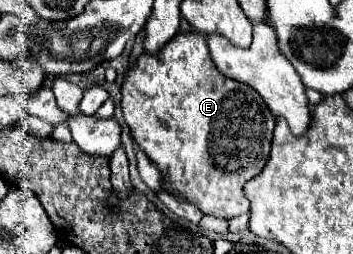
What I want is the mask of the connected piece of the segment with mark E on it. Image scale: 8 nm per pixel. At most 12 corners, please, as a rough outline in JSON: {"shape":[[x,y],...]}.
{"shape":[[202,33],[142,53],[122,83],[162,189],[250,211],[276,119]]}

